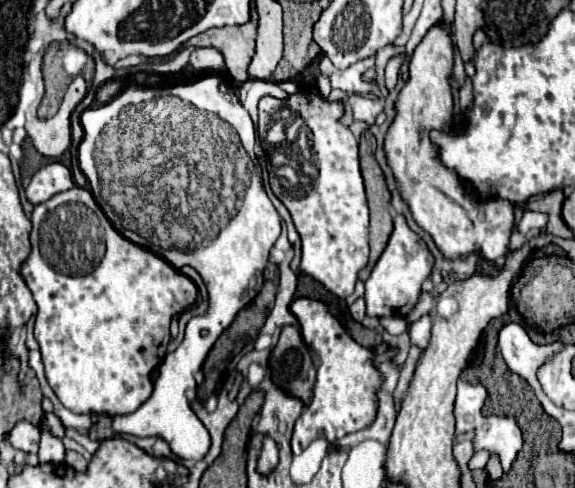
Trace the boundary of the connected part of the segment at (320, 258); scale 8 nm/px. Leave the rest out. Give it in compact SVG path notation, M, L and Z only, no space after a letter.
M302 89L300 95L292 95L286 101L278 101L274 97L264 97L260 101L258 135L266 149L272 147L266 131L276 119L286 119L286 111L290 111L294 119L302 117L310 137L296 139L302 155L298 155L300 159L296 159L294 167L280 165L274 169L272 163L268 163L270 189L286 205L296 231L300 233L300 273L320 281L326 291L336 297L346 299L354 291L358 271L368 263L368 205L358 163L358 141L348 127L338 123L344 113L344 105L340 101L328 103L316 89L310 89L310 93L308 89Z

